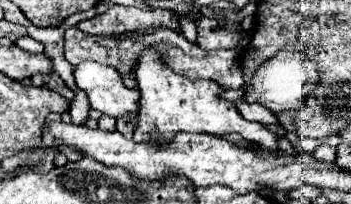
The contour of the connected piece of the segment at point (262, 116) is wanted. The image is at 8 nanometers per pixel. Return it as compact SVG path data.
M240 97L236 101L236 107L238 107L240 115L244 115L246 121L258 121L262 125L278 123L278 119L276 119L276 115L272 111L266 111L266 107L262 107L262 105L248 105L244 97Z

